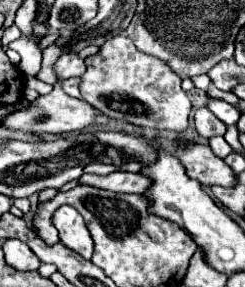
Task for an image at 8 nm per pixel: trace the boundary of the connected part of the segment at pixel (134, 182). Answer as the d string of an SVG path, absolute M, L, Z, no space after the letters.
M115 171L105 177L83 175L79 179L79 185L91 185L95 189L105 189L105 191L115 191L115 193L143 193L149 187L149 179L139 173Z

